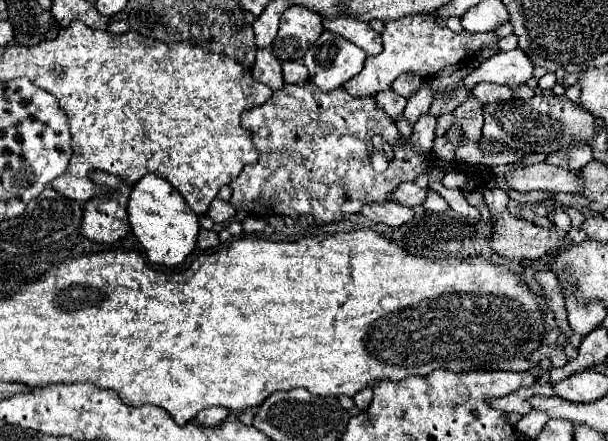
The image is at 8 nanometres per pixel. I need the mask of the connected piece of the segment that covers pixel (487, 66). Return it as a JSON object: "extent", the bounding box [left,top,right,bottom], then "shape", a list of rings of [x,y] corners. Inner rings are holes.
{"extent":[462,49,534,89],"shape":[[[512,49],[506,53],[500,51],[490,59],[486,59],[470,75],[466,75],[462,87],[472,89],[480,81],[500,83],[500,85],[520,85],[532,77],[532,71],[534,71],[534,63],[528,59],[528,55],[522,49]]]}

